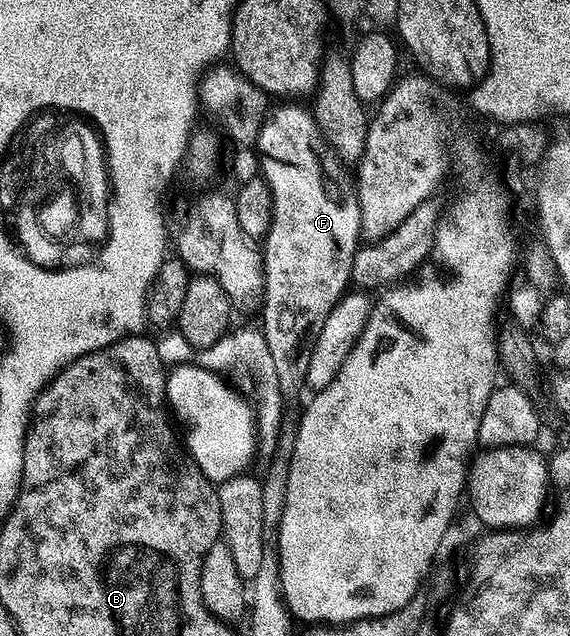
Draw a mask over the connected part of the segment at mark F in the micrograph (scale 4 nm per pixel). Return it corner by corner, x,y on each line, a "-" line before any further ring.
279,104
279,106
270,111
267,123
263,126
259,133
259,141
257,143
257,153
259,156
259,168
261,177
269,184
271,195
273,196
273,220
271,227
267,233
267,237
262,239
261,249
263,251
263,275
265,276
265,296
263,297
263,309
261,311
261,331
265,338
266,344
269,346
269,353
273,356
274,371
277,372
277,384
280,386
280,392
284,399
291,400
299,394
307,385
307,373
309,372
309,356
313,352
313,344
315,336
306,338
306,341
295,342
295,318
287,318
287,242
291,242
291,234
287,234
287,226
291,226
291,214
295,214
295,310
299,310
299,318
327,318
329,312
333,312
333,308
338,304
339,299
345,294
351,281
350,268
353,266
353,258
356,250
361,245
361,235
359,233
359,225
361,224
361,208
359,207
359,195
356,187
347,179
347,174
343,171
344,165
340,159
331,153
326,142
323,141
323,134
317,128
315,119
310,109
302,110
299,104

